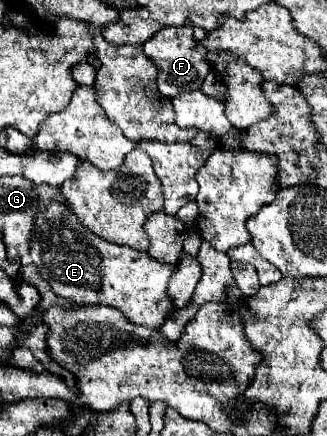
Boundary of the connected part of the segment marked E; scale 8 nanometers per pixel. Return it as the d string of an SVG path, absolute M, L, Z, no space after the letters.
M53 201L41 215L37 215L35 235L31 241L31 259L41 277L59 297L79 305L117 307L135 325L159 329L173 307L169 303L171 297L167 295L167 283L177 271L177 263L161 263L149 253L141 253L97 237L77 221L67 205Z

